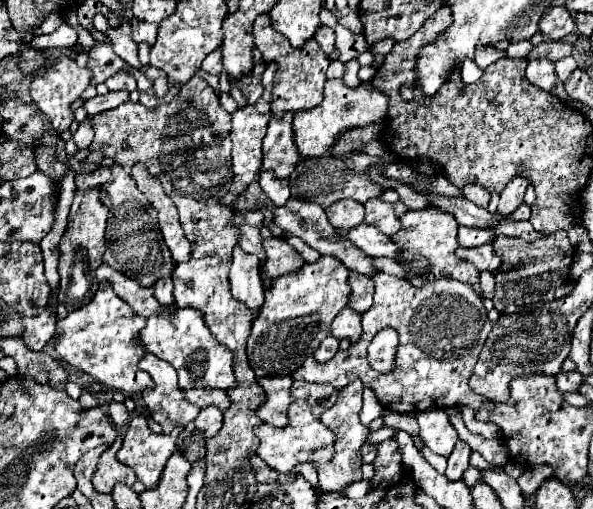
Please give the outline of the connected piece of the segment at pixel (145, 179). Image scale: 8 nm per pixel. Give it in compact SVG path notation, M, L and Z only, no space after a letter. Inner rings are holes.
M136 163L132 167L132 177L138 185L138 189L146 195L146 199L150 201L150 205L158 211L158 223L160 223L160 231L162 237L174 257L176 263L180 261L188 261L190 259L190 241L186 239L180 221L178 221L178 211L176 205L172 203L172 199L164 193L162 185L156 181L156 177L152 177L146 169L144 163Z

